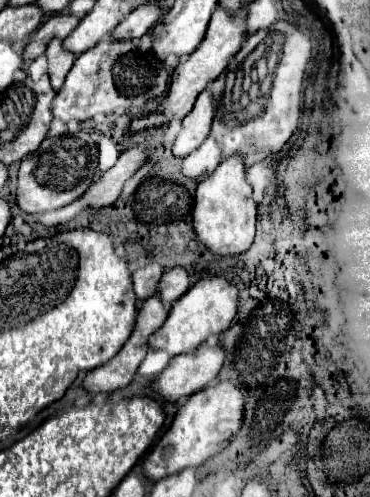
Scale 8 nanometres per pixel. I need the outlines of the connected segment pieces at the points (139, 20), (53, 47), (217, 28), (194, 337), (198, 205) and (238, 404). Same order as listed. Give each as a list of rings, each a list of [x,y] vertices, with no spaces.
[[[149,2],[149,4],[143,4],[139,8],[135,8],[133,12],[129,12],[125,16],[125,20],[111,32],[113,38],[117,40],[127,40],[127,38],[141,38],[143,34],[147,34],[155,24],[159,24],[163,16],[163,10]]]
[[[51,40],[47,46],[47,60],[49,60],[49,78],[51,78],[51,86],[55,90],[59,90],[65,82],[65,76],[69,74],[73,62],[75,62],[75,54],[67,52],[63,48],[63,40]]]
[[[217,6],[217,10],[211,16],[207,34],[205,34],[203,42],[199,44],[199,48],[193,54],[189,54],[187,58],[183,58],[183,62],[179,62],[179,66],[175,68],[169,94],[163,100],[163,110],[153,114],[153,116],[147,116],[143,120],[133,120],[131,130],[137,132],[137,130],[143,130],[143,128],[161,126],[161,124],[169,122],[171,118],[185,118],[191,112],[197,96],[207,88],[209,82],[213,82],[221,72],[225,72],[227,64],[239,52],[239,48],[241,48],[241,44],[245,40],[247,40],[247,8],[239,8],[235,12],[227,12],[225,8]]]
[[[211,276],[199,280],[193,288],[189,288],[171,308],[169,318],[165,324],[151,336],[149,346],[167,350],[171,356],[185,354],[195,350],[201,342],[207,340],[211,334],[221,334],[229,328],[231,320],[237,314],[239,306],[239,288],[223,276]]]
[[[241,156],[223,158],[217,170],[199,182],[193,208],[193,228],[199,240],[215,254],[241,254],[245,252],[255,238],[257,222],[257,204],[253,200],[251,184],[247,182],[247,168]]]
[[[217,382],[189,396],[189,400],[179,408],[171,428],[161,436],[161,440],[153,446],[149,456],[143,462],[143,472],[149,480],[161,480],[165,476],[177,474],[187,466],[199,466],[209,456],[221,452],[235,436],[243,424],[243,408],[245,398],[233,384]]]

